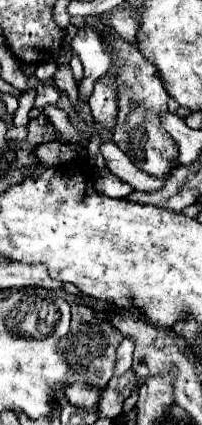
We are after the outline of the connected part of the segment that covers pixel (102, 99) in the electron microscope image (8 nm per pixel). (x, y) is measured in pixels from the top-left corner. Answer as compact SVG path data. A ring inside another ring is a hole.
M113 73L101 77L95 83L95 91L89 99L95 121L107 129L113 129L115 119L117 119L117 85L115 85L115 79L111 75Z

